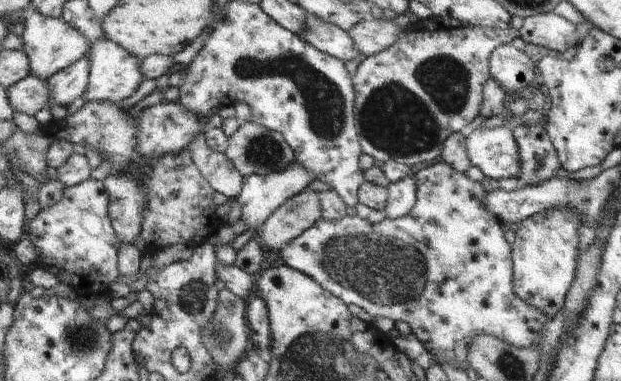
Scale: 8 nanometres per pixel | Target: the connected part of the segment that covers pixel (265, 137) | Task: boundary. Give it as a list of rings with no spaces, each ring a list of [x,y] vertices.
[[[254,120],[240,124],[240,128],[230,136],[230,148],[228,148],[228,158],[234,162],[234,166],[244,174],[244,178],[250,176],[270,176],[282,170],[288,170],[288,166],[296,164],[296,152],[292,146],[286,142],[282,132],[276,132],[264,124],[258,124]]]

